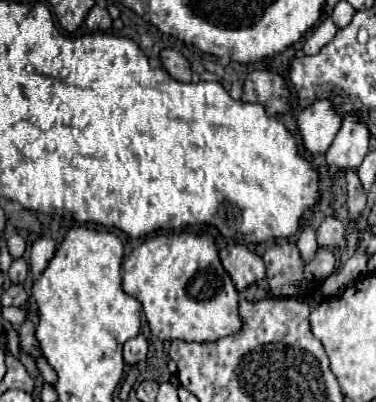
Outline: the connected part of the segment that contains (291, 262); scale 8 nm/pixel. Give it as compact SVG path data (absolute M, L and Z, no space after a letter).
M275 244L271 246L265 256L265 266L267 266L267 280L269 280L269 286L271 286L271 292L279 298L285 298L285 296L305 296L313 286L317 286L323 278L327 278L333 270L335 270L335 256L331 250L325 250L325 248L319 248L317 250L317 256L313 258L313 262L305 264L299 256L299 250L295 244Z

